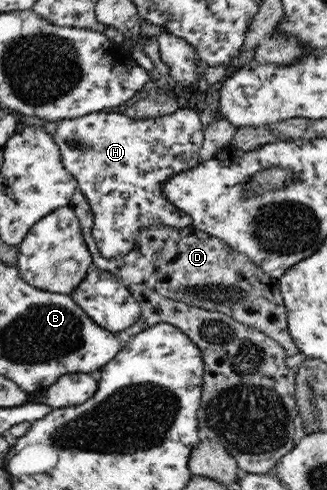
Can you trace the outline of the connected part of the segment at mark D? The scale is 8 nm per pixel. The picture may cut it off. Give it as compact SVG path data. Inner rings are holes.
M80 189L73 198L72 206L81 217L85 241L92 253L95 268L112 274L124 285L141 284L160 296L226 313L234 320L273 337L289 356L301 352L289 332L288 308L281 295L278 279L258 270L245 254L192 225L182 229L158 225L142 229L137 234L137 246L128 255L118 259L104 257L93 237L96 221L92 205Z

